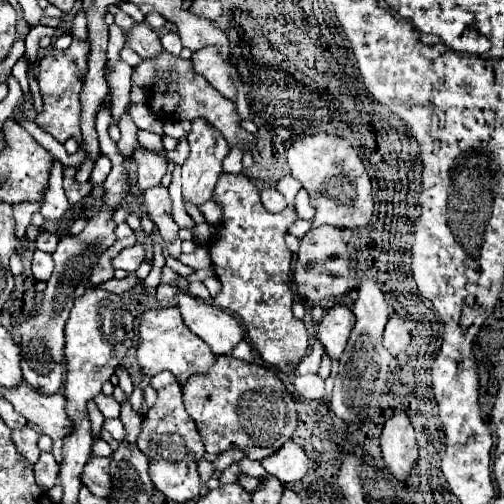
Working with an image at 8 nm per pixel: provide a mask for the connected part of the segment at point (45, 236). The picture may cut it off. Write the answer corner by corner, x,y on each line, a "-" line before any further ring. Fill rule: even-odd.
40,230
38,238
36,238
36,248
38,248
38,250
52,254
52,252
56,250
56,244
58,244
58,236
56,236
56,234
46,232
46,230

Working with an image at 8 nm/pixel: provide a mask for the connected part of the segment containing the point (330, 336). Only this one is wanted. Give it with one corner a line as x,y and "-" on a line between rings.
342,304
332,306
328,314
320,320
316,336
322,342
330,360
340,360
352,326
354,326
354,314
350,308

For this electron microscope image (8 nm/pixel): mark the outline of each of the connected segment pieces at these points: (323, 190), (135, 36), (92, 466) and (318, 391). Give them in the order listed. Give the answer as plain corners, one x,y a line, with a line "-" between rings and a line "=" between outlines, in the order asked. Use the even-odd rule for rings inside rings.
314,134
294,140
288,150
290,172
308,190
314,204
314,226
330,224
336,228
366,226
374,212
372,180
358,158
356,150
342,138
332,134
=
136,22
130,30
124,30
124,38
126,38
124,46
136,50
142,58
152,58
160,54
160,48
162,48
160,36
144,22
142,24
=
90,458
82,472
82,484
96,496
110,494
110,458
=
306,374
306,376
296,376
294,378
294,390
308,398
308,400
322,400
326,396
324,392
324,382
320,380
318,374

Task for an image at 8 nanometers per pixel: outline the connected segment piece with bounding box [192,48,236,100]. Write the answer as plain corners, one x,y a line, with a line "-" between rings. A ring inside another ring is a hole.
204,48
200,52
194,52
192,62
194,62
194,70
202,74
224,98
230,98
230,100
236,98
236,88
232,84
228,66
218,56
216,48

